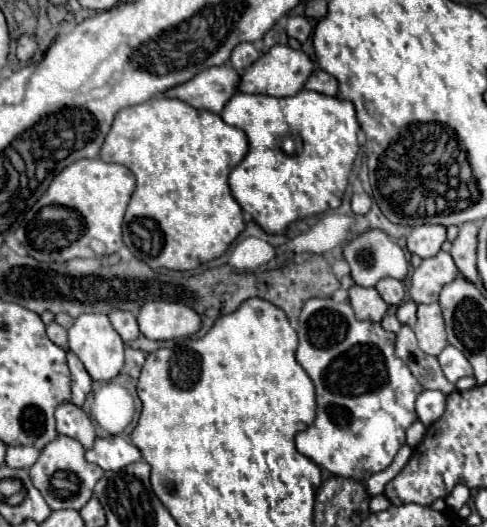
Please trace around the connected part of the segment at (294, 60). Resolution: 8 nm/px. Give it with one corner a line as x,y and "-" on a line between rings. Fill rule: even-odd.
275,45
269,49
267,55
261,55
247,71
239,73
239,93
259,93
259,95
271,95
271,97
287,97
295,95
299,89
303,89
303,83
313,71
313,61
303,53
295,51
287,45

